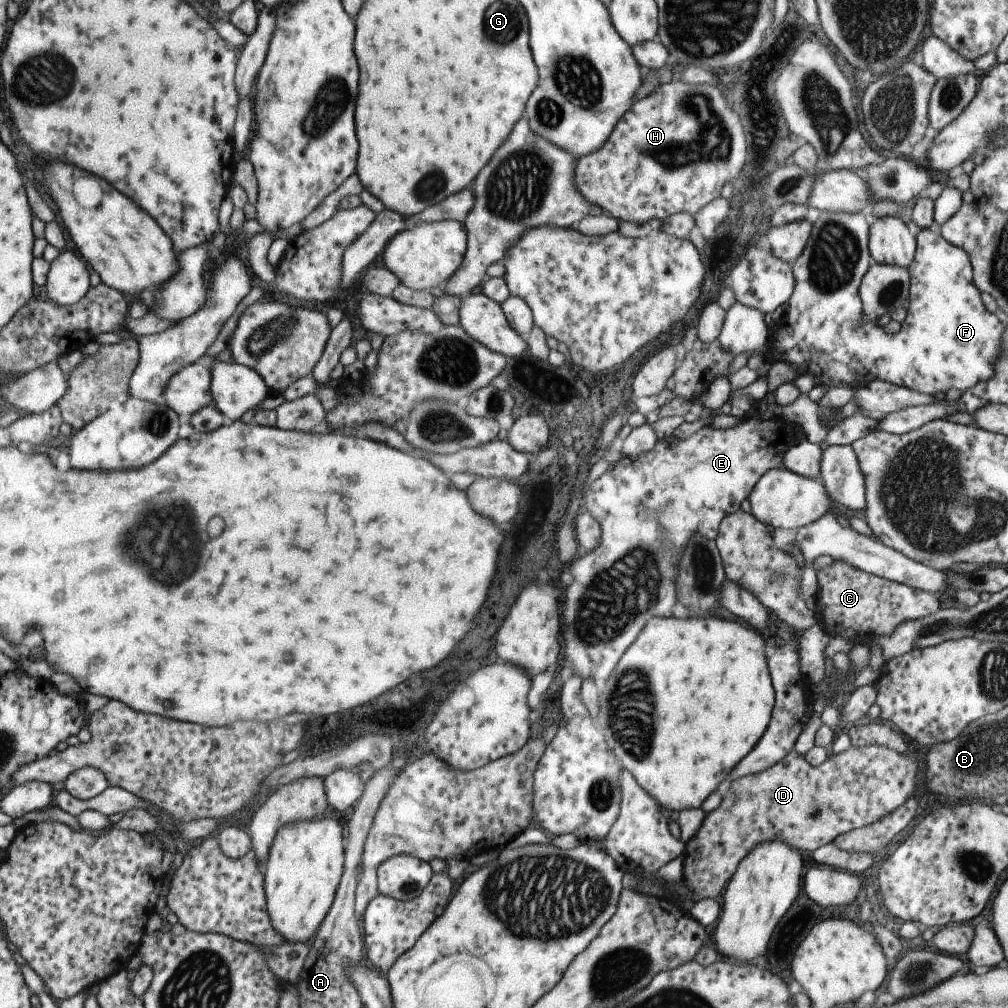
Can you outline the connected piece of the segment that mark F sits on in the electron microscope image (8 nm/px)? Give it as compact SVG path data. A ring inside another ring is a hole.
M820 211L820 215L812 223L809 238L794 260L792 275L794 289L787 301L787 312L779 322L776 333L768 334L767 346L770 354L759 360L757 369L738 368L733 374L726 376L733 390L751 384L757 375L767 376L771 362L793 364L801 375L812 373L814 386L829 384L831 387L853 387L865 385L869 381L879 379L891 384L908 388L923 394L944 392L949 388L967 390L976 382L984 381L992 375L992 364L995 357L1002 353L1000 338L1004 327L995 314L991 314L980 299L980 292L972 281L972 268L967 254L960 248L945 242L937 226L931 224L915 230L915 250L913 260L907 266L909 275L908 308L899 330L892 335L874 326L874 319L864 324L859 322L861 301L858 297L858 286L863 274L871 263L867 239L870 219L866 211L856 213Z

